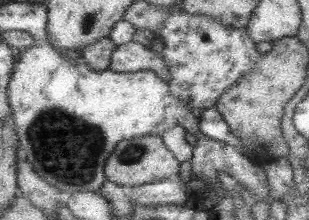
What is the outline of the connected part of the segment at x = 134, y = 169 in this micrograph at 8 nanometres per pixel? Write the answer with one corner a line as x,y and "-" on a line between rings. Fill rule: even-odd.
147,135
131,140
122,140
107,160
106,175
109,181
119,183
121,186
135,187
178,175
179,168
181,168
181,162
163,144
163,138
157,135

